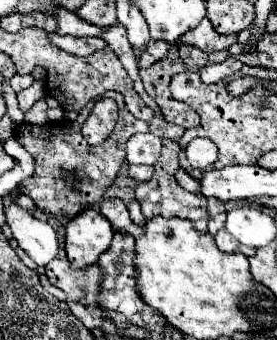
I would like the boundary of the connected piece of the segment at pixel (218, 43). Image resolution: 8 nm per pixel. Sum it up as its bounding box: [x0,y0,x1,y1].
[178,19,238,53]

